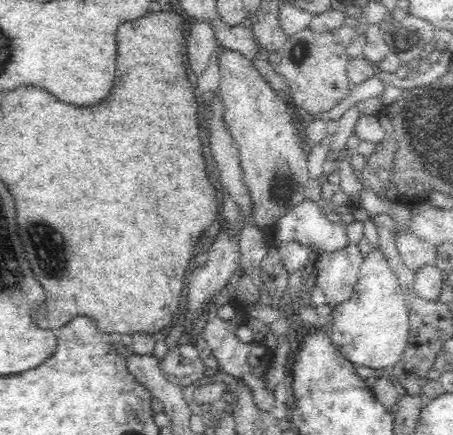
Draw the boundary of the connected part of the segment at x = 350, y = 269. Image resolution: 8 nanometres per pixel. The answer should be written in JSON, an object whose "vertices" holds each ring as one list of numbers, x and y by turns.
{"vertices":[[356,245,348,246,336,253,322,252,314,264,316,286,333,309,346,305,354,294,358,282,358,272,363,262]]}

